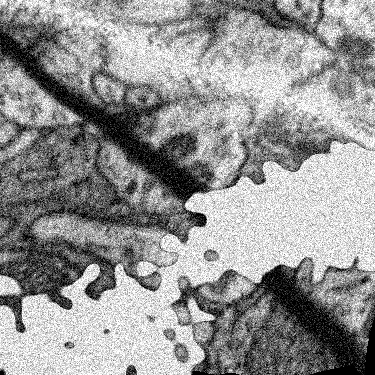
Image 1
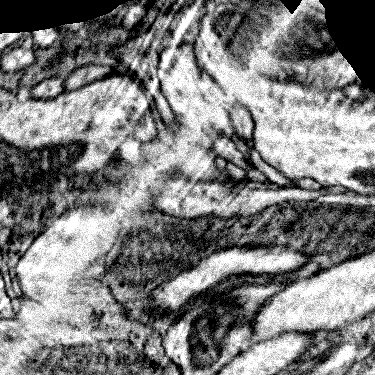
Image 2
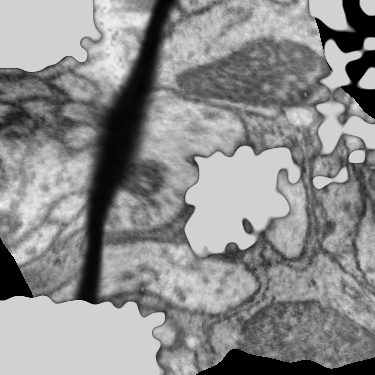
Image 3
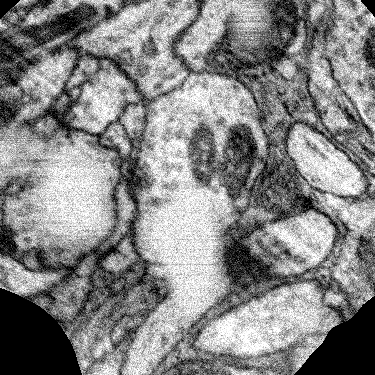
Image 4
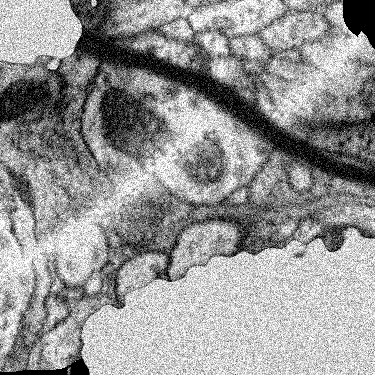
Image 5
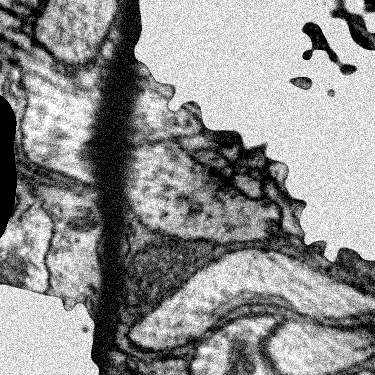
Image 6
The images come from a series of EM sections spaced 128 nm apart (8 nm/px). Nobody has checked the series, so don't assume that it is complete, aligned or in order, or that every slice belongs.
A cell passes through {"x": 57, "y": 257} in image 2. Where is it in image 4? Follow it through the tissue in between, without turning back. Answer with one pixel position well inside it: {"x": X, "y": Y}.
{"x": 322, "y": 165}

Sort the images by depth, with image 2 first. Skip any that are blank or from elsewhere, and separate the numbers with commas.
2, 6, 3, 4, 1, 5

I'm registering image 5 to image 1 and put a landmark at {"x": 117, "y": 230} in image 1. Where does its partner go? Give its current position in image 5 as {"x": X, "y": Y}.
{"x": 265, "y": 200}

